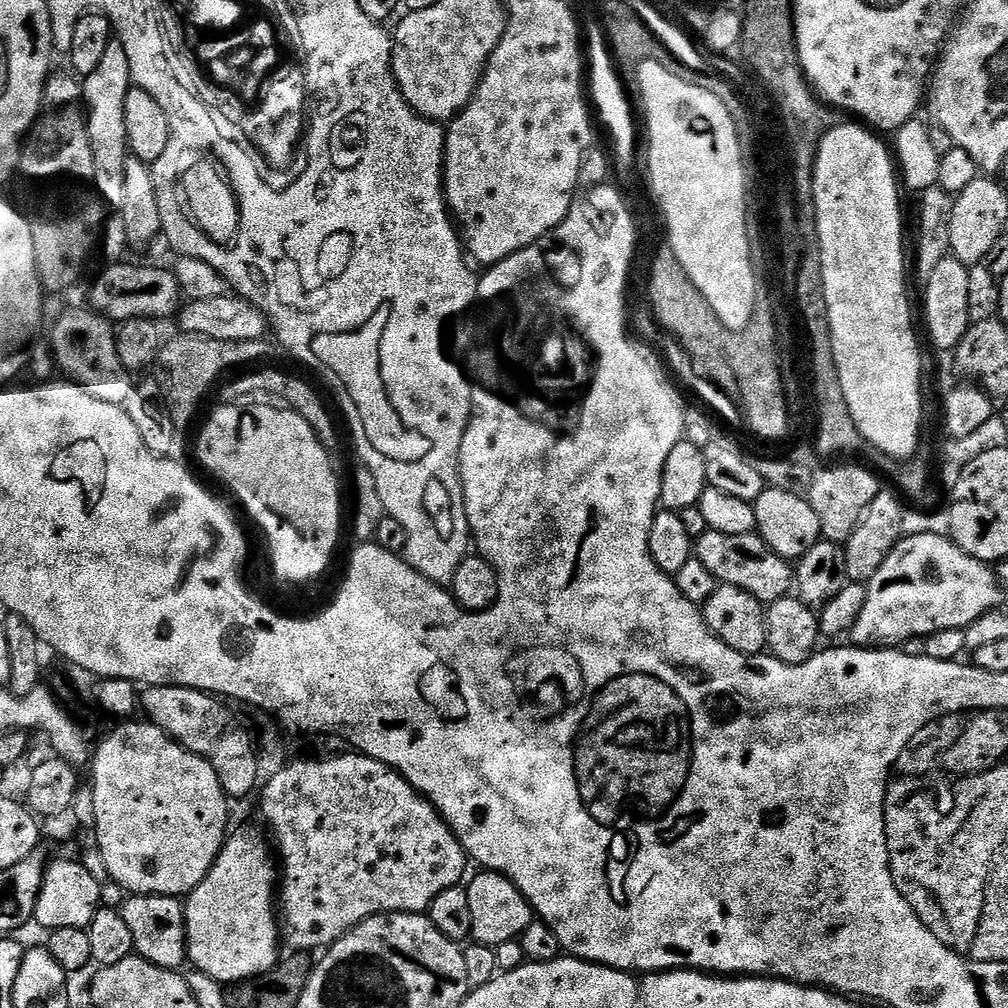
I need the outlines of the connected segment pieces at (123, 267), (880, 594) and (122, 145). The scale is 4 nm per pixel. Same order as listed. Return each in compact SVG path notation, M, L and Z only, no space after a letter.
M109 263L104 273L92 284L88 292L87 303L93 312L99 316L105 316L113 322L126 320L147 320L163 321L163 316L168 316L177 311L182 304L182 293L176 281L175 271L153 268L151 263L130 264Z
M916 532L905 535L886 554L886 562L878 569L878 574L870 578L866 585L866 606L854 622L850 640L858 648L896 648L910 638L923 636L931 638L935 632L959 633L969 628L982 614L997 611L1004 600L1005 589L996 578L996 573L978 558L966 554L947 535L936 532Z
M117 40L106 46L105 56L94 69L94 74L82 80L82 103L86 109L88 137L94 154L92 184L105 205L118 206L124 196L126 162L130 157L126 134L126 94L133 87L130 58L126 58L126 50Z

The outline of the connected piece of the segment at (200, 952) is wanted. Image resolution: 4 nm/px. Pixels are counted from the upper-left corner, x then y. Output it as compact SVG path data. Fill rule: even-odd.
M240 828L236 833L234 832L225 839L224 846L221 848L214 866L206 874L206 878L202 878L200 885L193 892L188 893L185 909L188 918L188 957L192 964L191 967L197 972L205 972L223 986L235 986L242 980L253 980L255 976L263 976L265 972L276 967L278 963L276 951L279 950L280 944L282 948L282 932L281 929L280 932L276 929L276 920L278 924L278 864L274 859L273 845L270 843L269 837L265 833L264 837L256 828Z

